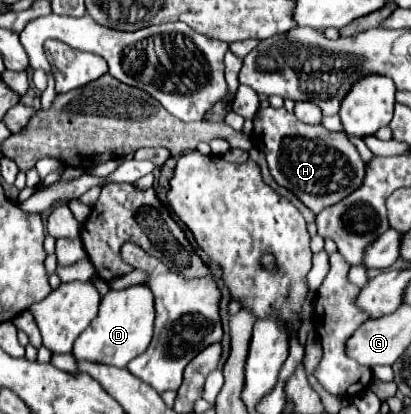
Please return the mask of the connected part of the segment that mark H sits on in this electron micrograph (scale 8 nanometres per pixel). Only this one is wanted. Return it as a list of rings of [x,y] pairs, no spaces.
[[[285,107],[259,109],[253,123],[255,129],[251,139],[257,139],[259,149],[265,153],[273,179],[295,193],[313,213],[343,201],[343,197],[361,187],[365,163],[345,131],[327,131],[323,125],[305,125]]]

